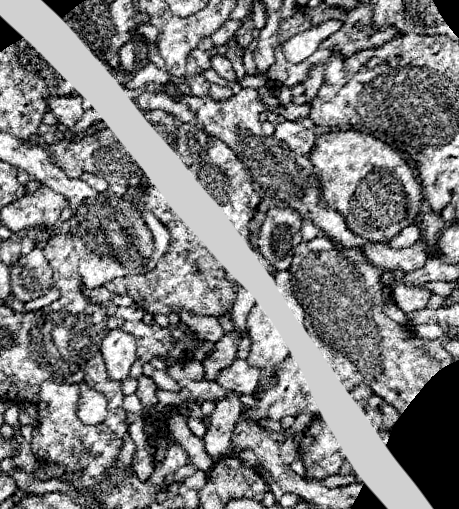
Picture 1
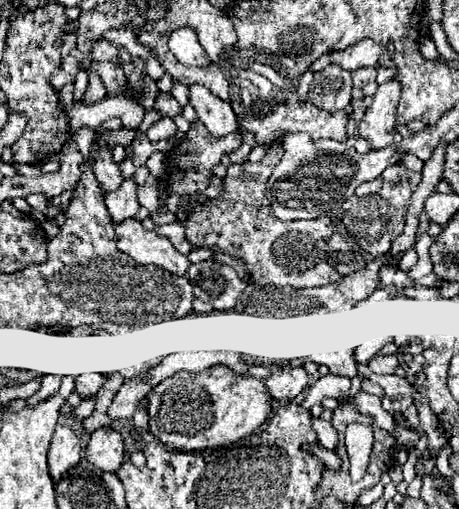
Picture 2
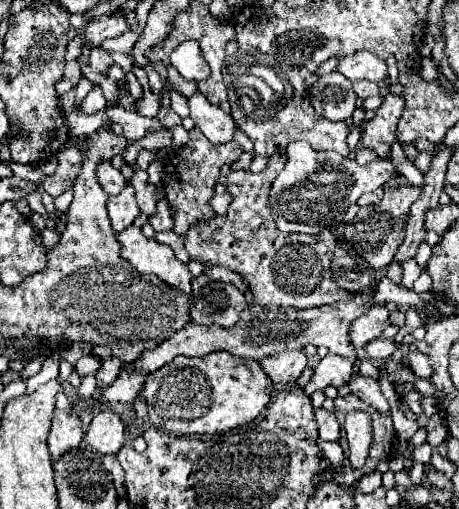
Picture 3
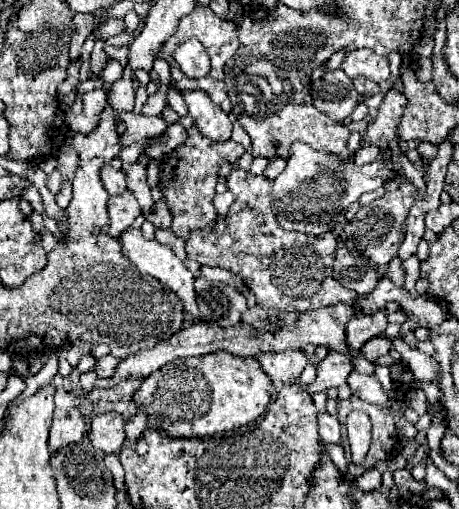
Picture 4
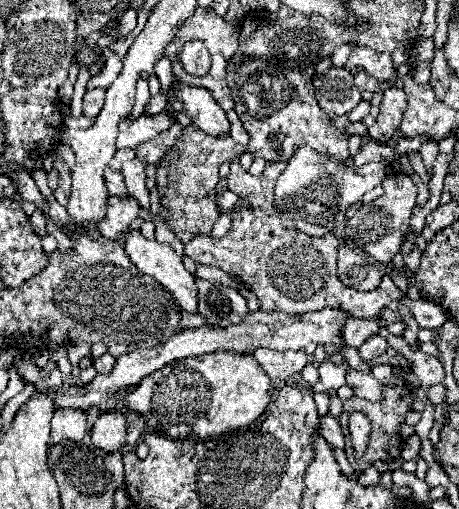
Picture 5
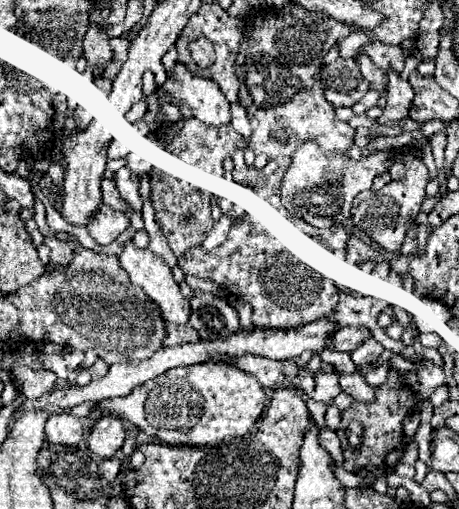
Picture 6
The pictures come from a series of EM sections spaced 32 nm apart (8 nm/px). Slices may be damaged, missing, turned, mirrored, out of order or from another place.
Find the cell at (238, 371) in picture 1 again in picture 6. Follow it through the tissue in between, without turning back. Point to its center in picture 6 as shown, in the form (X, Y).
(105, 227)

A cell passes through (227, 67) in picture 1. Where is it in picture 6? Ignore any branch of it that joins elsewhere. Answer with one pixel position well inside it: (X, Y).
(369, 351)

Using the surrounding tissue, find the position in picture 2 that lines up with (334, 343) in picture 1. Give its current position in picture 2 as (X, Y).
(96, 267)

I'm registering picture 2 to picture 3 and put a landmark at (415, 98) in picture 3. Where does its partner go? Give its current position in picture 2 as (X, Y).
(414, 78)

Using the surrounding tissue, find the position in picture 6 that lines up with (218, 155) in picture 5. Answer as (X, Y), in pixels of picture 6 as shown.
(222, 150)

